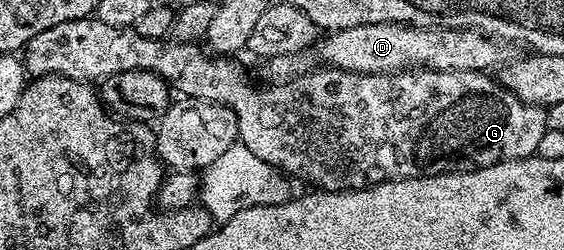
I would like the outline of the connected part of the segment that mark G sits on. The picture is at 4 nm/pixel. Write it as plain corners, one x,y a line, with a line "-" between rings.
89,16
86,18
75,18
69,22
63,22
62,24
54,24
52,28
46,28
46,32
38,32
38,36
34,36
22,50
22,61
25,71
32,76
41,75
60,75
62,77
73,78
74,81
82,81
86,83
95,83
97,80
103,80
109,78
111,74
117,74
118,72
130,72
131,70
153,70
154,73
160,78
163,78
165,83
173,91
181,90
179,93
186,98
207,98
209,100
215,100
223,102
225,106
229,106
230,109
236,114
238,120
238,142
239,145
250,148
250,152
254,152
254,156
259,156
261,160
266,160
266,164
270,164
274,168
284,171
285,174
291,176
293,179
301,178
304,182
313,182
313,187
321,190
364,190
367,186
374,186
378,182
397,182
403,178
433,178
439,174
465,174
466,172
474,172
478,168
490,168
490,164
498,164
499,162
509,162
510,160
518,160
519,158
531,158
536,154
539,142
542,140
542,136
548,131
548,125
546,124
546,110
543,106
532,106
528,102
524,102
518,96
514,96
514,92
510,92
505,86
500,85
499,81
491,73
485,71
450,71
450,70
434,70
425,68
407,68
403,70
397,70
395,73
380,73
380,74
360,74
358,71
340,70
338,67
321,65
321,70
309,69
307,72
301,72
293,78
287,80
277,81
274,86
269,90
255,90
254,87
248,83
248,74
242,67
236,63
237,59
232,56
213,56
203,45
193,42
181,42
179,40
165,40
164,38
147,38
137,31
135,28
125,28
123,26
111,26
110,24
102,24
95,16

